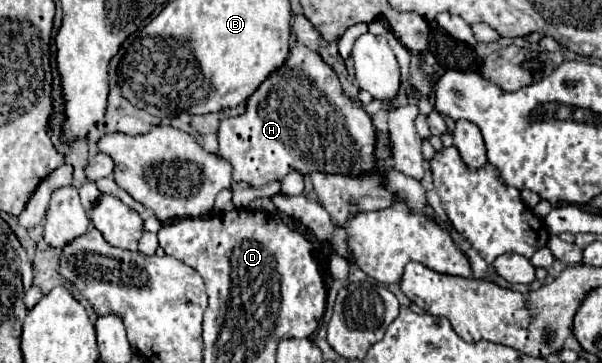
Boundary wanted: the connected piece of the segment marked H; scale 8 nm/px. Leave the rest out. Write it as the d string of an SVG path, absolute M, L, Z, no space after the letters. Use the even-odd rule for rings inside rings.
M295 41L289 49L285 63L273 71L257 91L247 99L243 115L227 117L219 125L219 157L233 167L233 181L247 183L249 187L265 187L271 181L281 181L287 173L297 171L309 175L313 171L361 177L377 167L375 159L375 127L365 113L359 99L351 99L343 93L343 85L335 71L323 61L323 57L301 41Z

